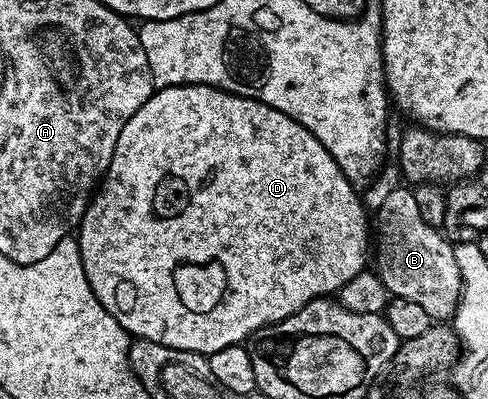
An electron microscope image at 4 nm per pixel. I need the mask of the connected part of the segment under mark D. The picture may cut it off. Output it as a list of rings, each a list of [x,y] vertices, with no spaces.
[[[187,83],[181,87],[161,87],[153,90],[152,96],[144,102],[142,109],[138,109],[138,113],[134,113],[134,117],[130,117],[130,121],[126,121],[126,125],[122,125],[122,133],[118,133],[118,145],[114,145],[114,157],[110,161],[108,170],[104,172],[103,180],[93,194],[86,213],[80,218],[78,242],[82,253],[82,265],[86,269],[86,282],[88,282],[88,288],[94,293],[94,297],[98,297],[100,304],[116,318],[120,328],[127,331],[129,336],[136,339],[149,339],[158,345],[166,345],[176,353],[193,351],[196,355],[207,357],[218,353],[218,349],[243,344],[258,329],[268,327],[271,323],[277,323],[298,313],[298,309],[302,309],[310,301],[321,297],[335,296],[351,279],[358,277],[360,271],[365,270],[367,263],[364,262],[367,259],[369,262],[370,259],[370,215],[369,212],[368,215],[364,212],[364,203],[360,200],[360,195],[361,192],[352,186],[346,173],[342,173],[342,169],[338,169],[338,161],[334,161],[334,157],[330,157],[330,153],[326,153],[326,145],[322,145],[322,141],[318,141],[318,137],[314,137],[314,133],[310,133],[310,129],[306,129],[298,121],[294,121],[294,117],[286,117],[286,113],[257,99],[232,95],[228,91],[221,91],[218,87],[207,87],[197,83]]]

